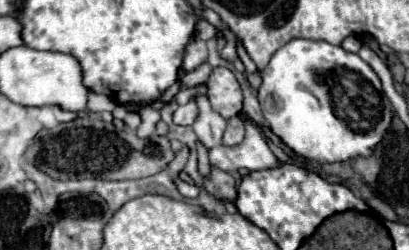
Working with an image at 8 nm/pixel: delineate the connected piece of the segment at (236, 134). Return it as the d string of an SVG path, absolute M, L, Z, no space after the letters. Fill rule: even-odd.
M232 117L232 119L228 121L226 131L224 131L222 145L232 147L232 145L242 143L242 139L244 139L244 121L242 121L242 117Z

